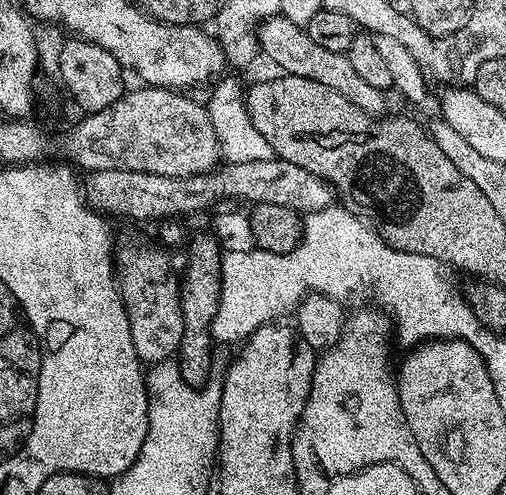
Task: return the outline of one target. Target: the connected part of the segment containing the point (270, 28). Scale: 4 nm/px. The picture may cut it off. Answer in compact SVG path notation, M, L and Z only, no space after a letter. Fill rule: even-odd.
M277 16L268 18L260 23L258 29L259 53L286 74L294 76L306 76L306 80L318 80L318 84L326 84L326 88L334 88L344 97L345 102L362 108L368 114L380 116L385 113L384 97L385 91L378 88L370 88L362 76L358 76L357 70L353 68L347 54L329 52L327 48L321 48L314 40L310 40L307 29L294 24L290 19Z

